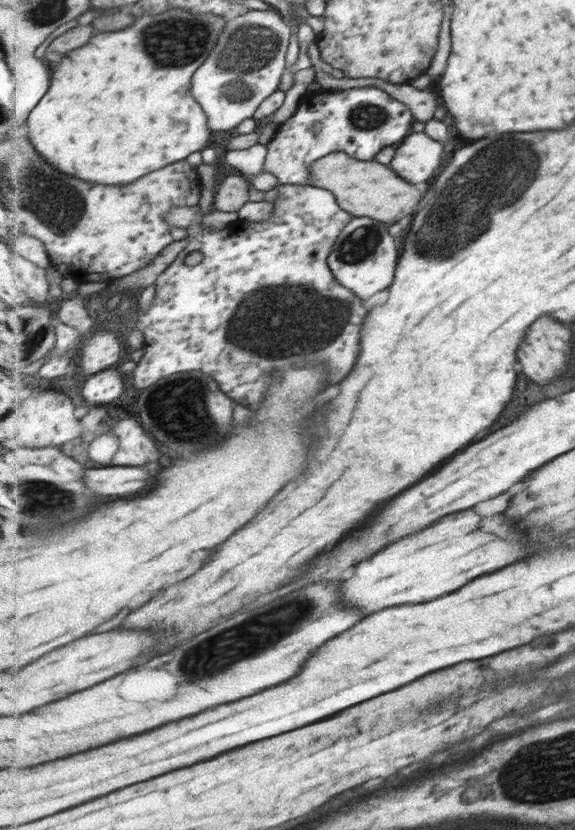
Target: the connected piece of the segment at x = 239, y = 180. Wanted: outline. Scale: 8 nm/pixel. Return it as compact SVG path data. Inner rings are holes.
M227 175L214 192L212 209L223 212L239 212L249 202L250 181L243 175Z

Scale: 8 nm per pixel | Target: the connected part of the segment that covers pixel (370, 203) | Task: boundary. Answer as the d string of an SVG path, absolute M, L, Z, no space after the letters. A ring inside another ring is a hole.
M337 151L316 160L310 167L311 186L335 193L341 208L355 217L372 218L388 224L403 222L403 218L413 214L415 206L421 202L417 186L409 184L389 165L377 160L359 160L346 152Z

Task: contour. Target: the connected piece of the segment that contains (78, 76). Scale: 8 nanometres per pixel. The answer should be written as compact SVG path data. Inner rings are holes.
M171 7L159 14L137 18L131 28L93 36L89 44L69 52L67 58L63 58L63 62L53 72L49 94L39 102L39 108L31 112L31 142L59 170L97 184L117 186L133 184L149 172L185 160L189 154L203 150L211 140L212 130L202 104L191 94L191 78L195 75L195 70L209 57L205 54L213 52L226 23L225 18L212 12L192 13L187 9ZM177 42L185 44L185 48L163 48L175 46ZM143 48L157 62L145 58Z

